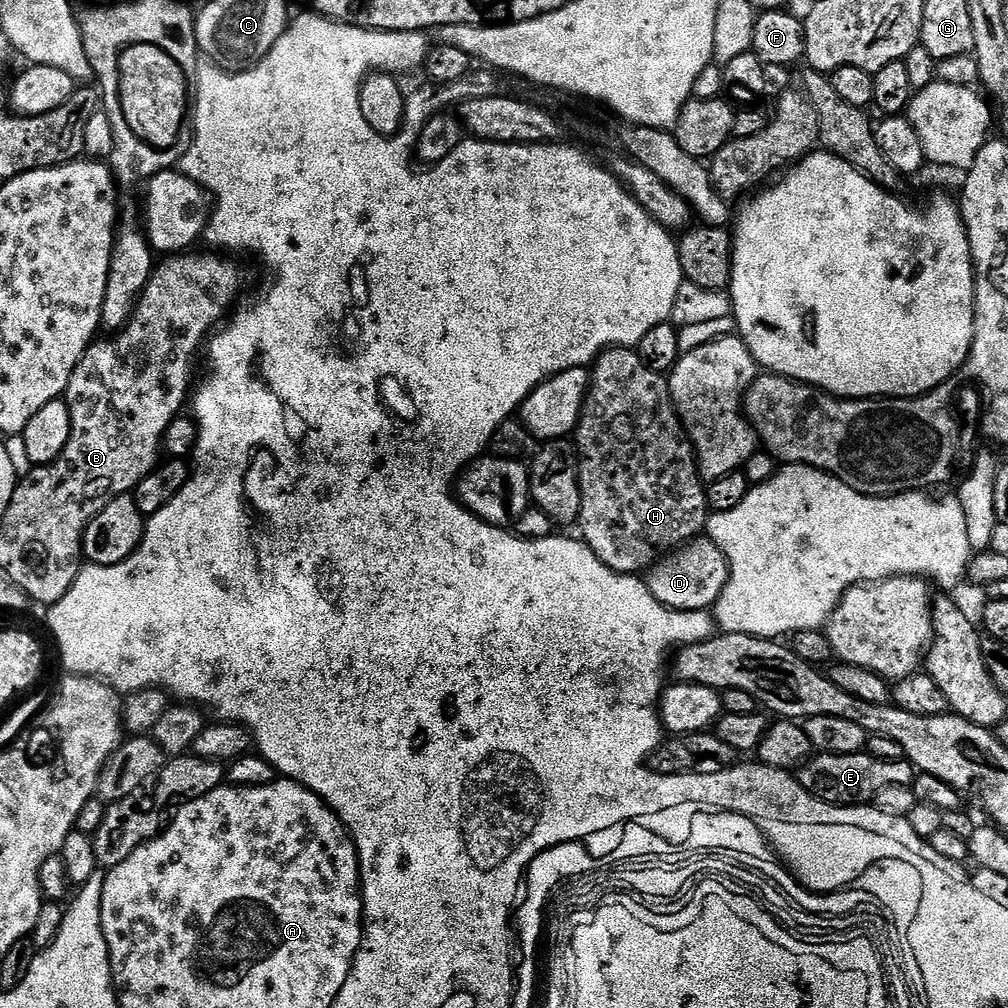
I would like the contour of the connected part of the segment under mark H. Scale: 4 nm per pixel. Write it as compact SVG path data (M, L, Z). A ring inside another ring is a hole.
M606 348L596 357L590 368L590 383L588 397L584 399L584 409L580 412L580 420L576 423L574 444L578 457L578 475L580 477L580 518L578 528L581 528L582 539L590 550L606 566L610 566L615 572L627 572L640 574L652 568L661 558L667 556L673 550L679 549L689 541L697 539L708 527L708 494L705 481L702 479L696 467L696 452L692 449L692 441L689 440L684 424L676 413L676 407L672 401L672 395L668 389L668 378L663 372L650 370L646 362L642 362L639 351L630 348Z

